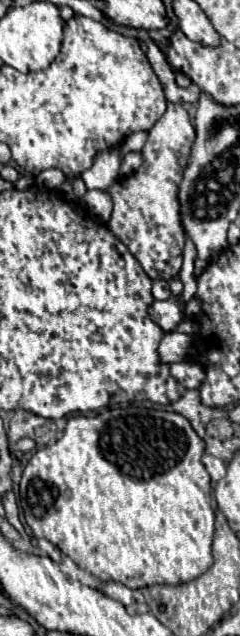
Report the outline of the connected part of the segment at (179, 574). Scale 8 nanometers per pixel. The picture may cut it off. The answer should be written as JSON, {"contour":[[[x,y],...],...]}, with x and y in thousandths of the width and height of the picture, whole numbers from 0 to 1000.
{"contour":[[[471,637],[471,640],[421,646],[413,653],[388,653],[388,656],[354,656],[354,653],[296,656],[279,662],[263,687],[238,697],[163,706],[121,722],[121,728],[96,741],[88,797],[104,807],[104,819],[146,838],[171,832],[171,841],[188,847],[204,847],[221,857],[238,857],[263,873],[296,876],[338,895],[413,907],[421,914],[454,914],[454,910],[496,914],[546,926],[679,920],[679,917],[688,920],[746,920],[746,917],[804,914],[829,904],[846,904],[888,885],[888,873],[879,873],[879,851],[888,851],[888,835],[896,835],[888,832],[888,822],[896,822],[888,769],[879,769],[879,750],[871,750],[854,731],[838,728],[846,712],[854,712],[854,693],[813,681],[796,665],[763,653],[721,649],[721,646],[604,643],[604,640],[571,640],[571,637],[529,637],[529,640]]]}

